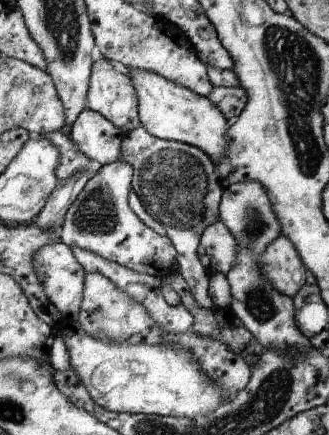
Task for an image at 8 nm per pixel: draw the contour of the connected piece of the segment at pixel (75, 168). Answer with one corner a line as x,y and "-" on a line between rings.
66,131
48,132
43,134
43,137
48,138
48,141
59,149
59,164
55,171
58,179
68,179
76,172
81,172
82,170
88,170
92,177
102,166
98,162
86,157
76,147
76,144
72,143

